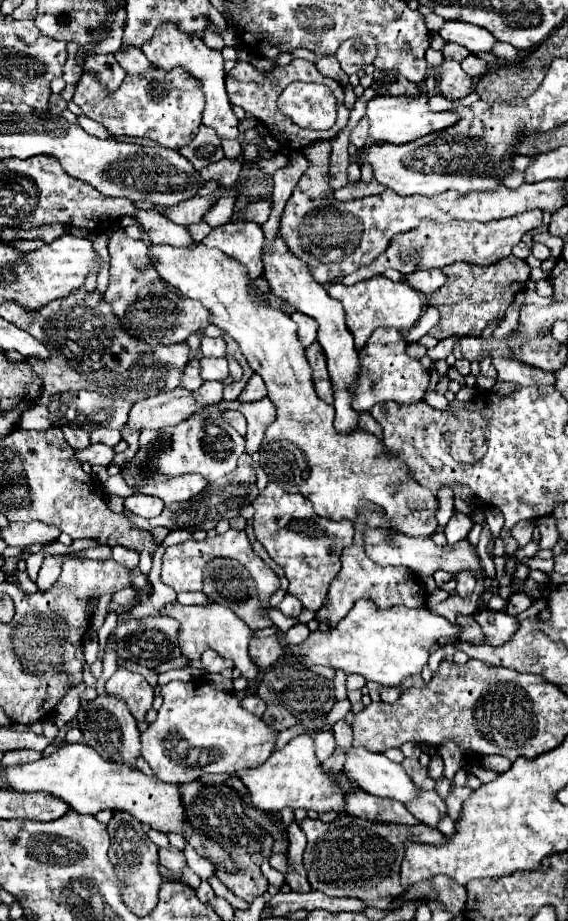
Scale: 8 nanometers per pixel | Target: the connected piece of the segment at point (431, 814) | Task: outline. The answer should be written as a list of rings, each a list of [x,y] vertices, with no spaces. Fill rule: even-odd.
[[[424,790],[422,798],[416,798],[414,802],[404,804],[408,812],[412,812],[420,822],[428,826],[436,826],[438,820],[446,814],[444,800],[434,792],[434,790]]]

